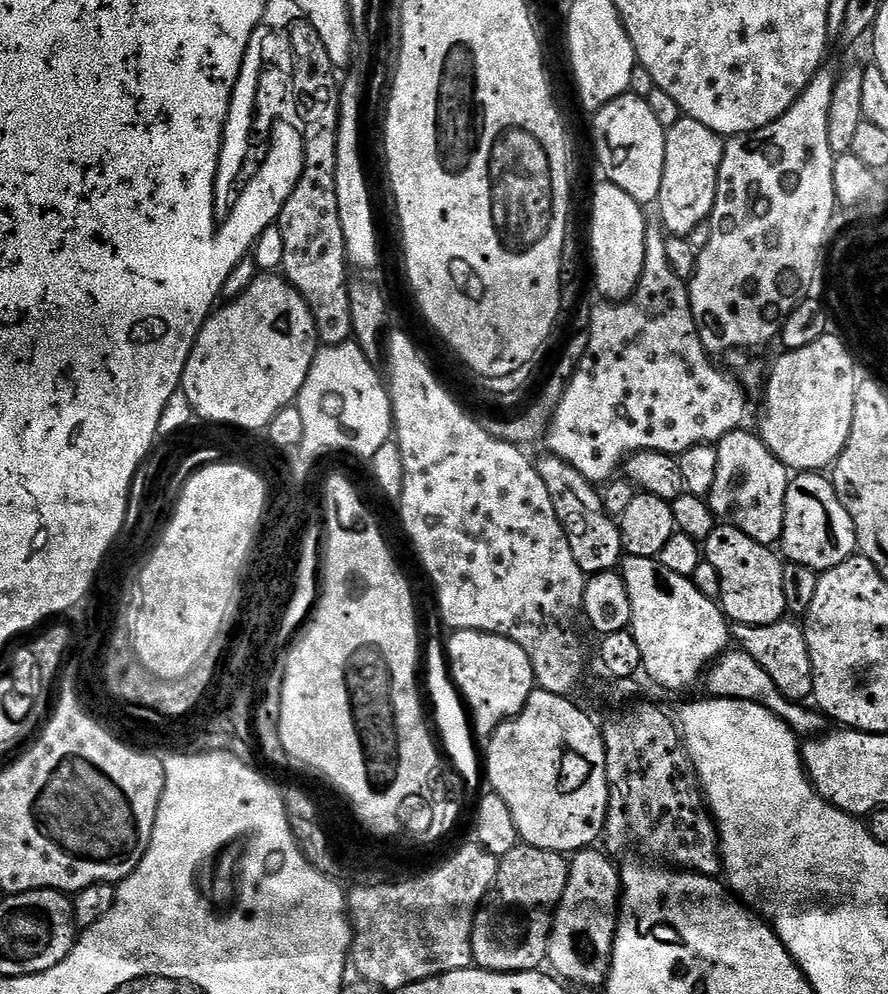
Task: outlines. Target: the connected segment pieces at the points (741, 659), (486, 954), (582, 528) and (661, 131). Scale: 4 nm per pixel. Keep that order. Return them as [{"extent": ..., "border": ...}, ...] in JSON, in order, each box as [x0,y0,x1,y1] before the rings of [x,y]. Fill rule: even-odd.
[{"extent":[706,650,826,738],"border":[[[742,650],[725,652],[715,664],[709,667],[706,673],[706,684],[707,680],[709,697],[717,700],[754,702],[764,708],[769,708],[778,719],[787,722],[797,737],[816,738],[825,731],[826,717],[823,712],[812,706],[804,708],[808,706],[795,700],[788,700],[786,694],[782,694],[782,690],[778,690],[778,686],[774,686],[774,678],[770,678],[770,674],[766,674],[766,670],[762,670],[762,666],[758,666],[758,662],[754,662],[754,658],[750,658],[750,654],[746,654]]]},{"extent":[472,842,568,972],"border":[[[523,842],[516,845],[510,854],[499,857],[500,869],[496,880],[483,904],[476,912],[472,923],[472,959],[475,967],[488,972],[535,972],[548,958],[548,943],[552,937],[552,919],[568,881],[567,855],[535,848]]]},{"extent":[535,454,626,576],"border":[[[544,454],[541,460],[537,459],[535,466],[542,482],[546,482],[546,490],[550,490],[550,502],[554,502],[554,514],[558,514],[562,530],[566,530],[566,542],[570,542],[570,554],[574,554],[574,562],[578,562],[580,569],[588,576],[617,571],[626,555],[620,525],[605,510],[604,497],[597,485],[582,478],[574,466],[551,454]]]},{"extent":[591,94,666,206],"border":[[[625,94],[614,98],[591,117],[596,156],[607,183],[616,184],[641,206],[655,205],[662,190],[662,170],[666,162],[666,129],[658,126],[647,99]]]}]

